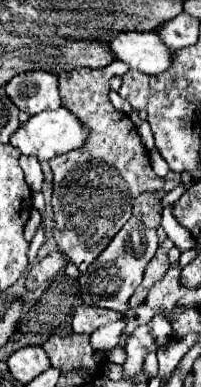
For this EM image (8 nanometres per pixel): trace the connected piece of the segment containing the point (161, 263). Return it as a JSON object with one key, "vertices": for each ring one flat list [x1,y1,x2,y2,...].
{"vertices":[[167,238,163,244,159,244,157,248,157,254,155,258,151,260,151,264,145,268,145,276,143,276,143,282,141,282,141,288,149,290,155,282,159,282,165,272,169,270,169,260,167,260,167,252,173,248,173,242]]}

